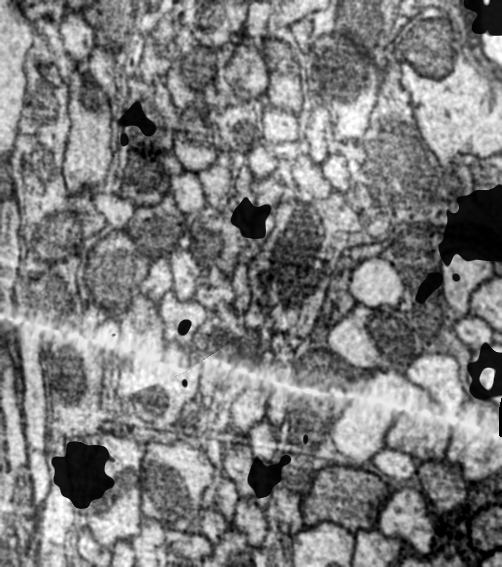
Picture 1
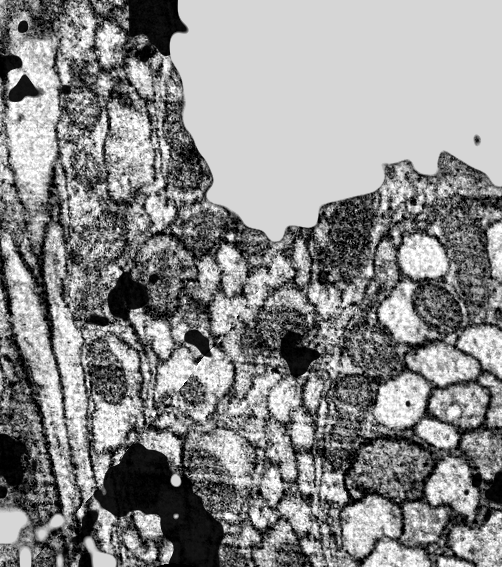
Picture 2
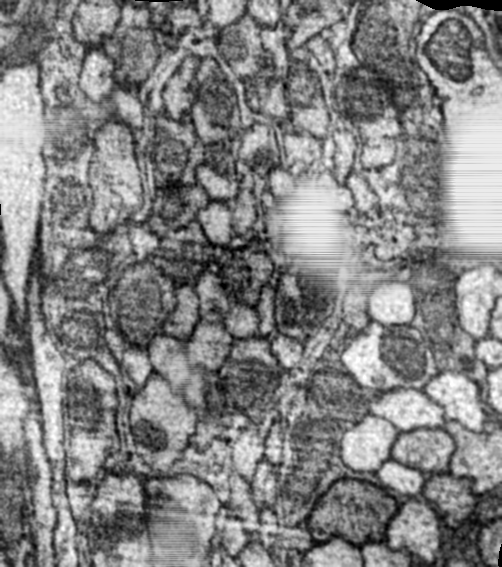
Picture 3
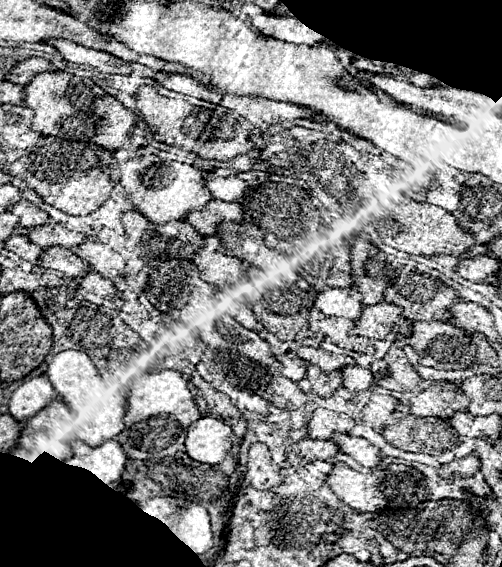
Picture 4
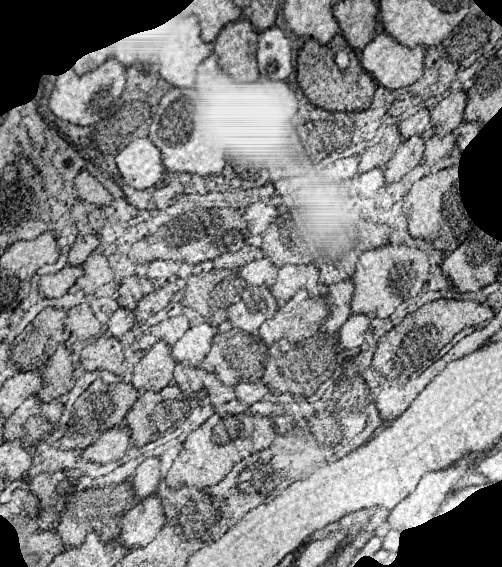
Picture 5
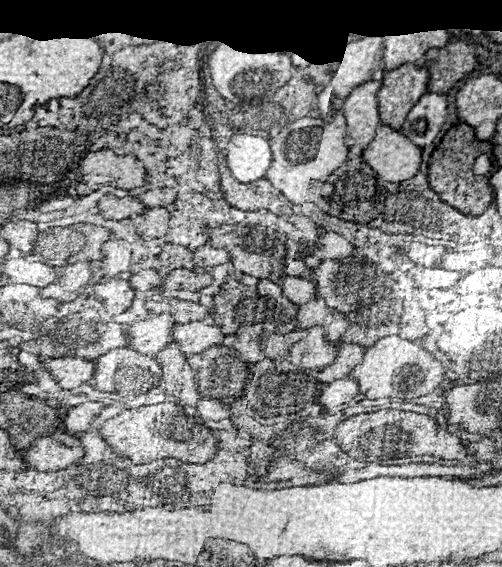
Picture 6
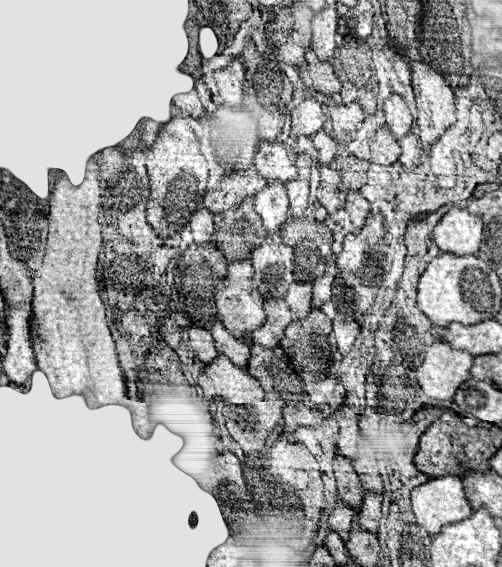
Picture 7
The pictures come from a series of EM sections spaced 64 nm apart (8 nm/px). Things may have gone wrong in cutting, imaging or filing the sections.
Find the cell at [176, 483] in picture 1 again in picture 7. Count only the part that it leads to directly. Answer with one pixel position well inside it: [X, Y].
[287, 487]

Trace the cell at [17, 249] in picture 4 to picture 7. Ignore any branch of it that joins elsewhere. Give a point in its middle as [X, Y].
[370, 516]

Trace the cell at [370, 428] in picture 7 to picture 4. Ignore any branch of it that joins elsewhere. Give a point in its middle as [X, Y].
[92, 282]

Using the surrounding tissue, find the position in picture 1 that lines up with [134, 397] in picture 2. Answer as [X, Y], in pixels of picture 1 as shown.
[94, 405]

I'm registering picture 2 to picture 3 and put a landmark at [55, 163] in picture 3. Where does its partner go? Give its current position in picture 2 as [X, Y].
[71, 143]

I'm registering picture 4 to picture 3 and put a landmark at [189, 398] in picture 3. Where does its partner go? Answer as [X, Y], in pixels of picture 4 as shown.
[181, 227]

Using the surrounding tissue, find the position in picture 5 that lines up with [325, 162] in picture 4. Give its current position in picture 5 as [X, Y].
[316, 431]

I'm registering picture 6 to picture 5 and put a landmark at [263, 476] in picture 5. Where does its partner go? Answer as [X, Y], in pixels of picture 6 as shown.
[168, 485]

